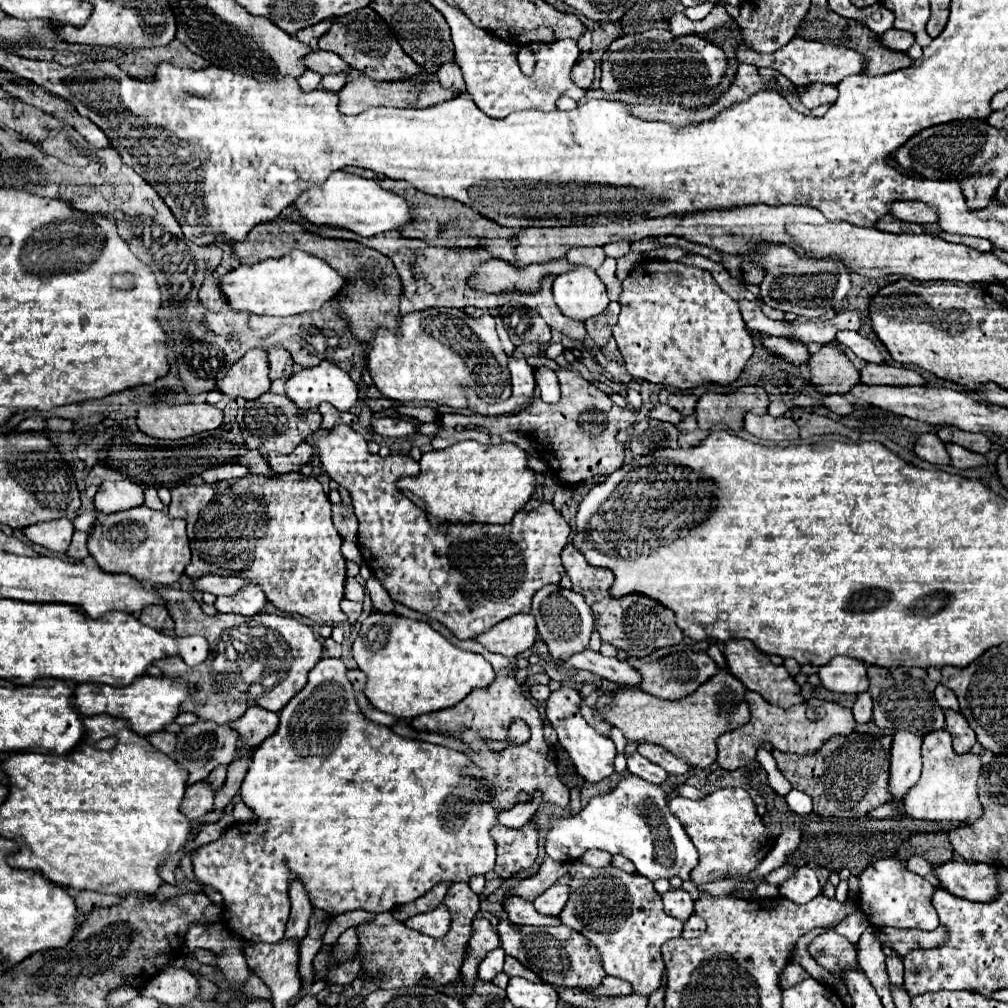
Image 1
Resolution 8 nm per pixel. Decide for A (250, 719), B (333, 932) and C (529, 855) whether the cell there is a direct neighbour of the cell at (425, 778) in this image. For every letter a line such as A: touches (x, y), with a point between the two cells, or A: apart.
A: touches (272, 734)
B: touches (354, 910)
C: touches (495, 846)

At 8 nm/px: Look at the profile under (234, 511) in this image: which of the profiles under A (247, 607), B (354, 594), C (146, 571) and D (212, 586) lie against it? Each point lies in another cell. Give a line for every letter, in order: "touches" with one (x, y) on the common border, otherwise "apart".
A: touches (261, 586)
B: touches (344, 587)
C: touches (186, 535)
D: touches (220, 575)

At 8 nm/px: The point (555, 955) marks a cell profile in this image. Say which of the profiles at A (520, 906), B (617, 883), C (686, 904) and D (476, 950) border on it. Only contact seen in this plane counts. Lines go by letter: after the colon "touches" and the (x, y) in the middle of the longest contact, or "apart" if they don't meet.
A: touches (527, 925)
B: touches (591, 942)
C: apart
D: touches (499, 938)

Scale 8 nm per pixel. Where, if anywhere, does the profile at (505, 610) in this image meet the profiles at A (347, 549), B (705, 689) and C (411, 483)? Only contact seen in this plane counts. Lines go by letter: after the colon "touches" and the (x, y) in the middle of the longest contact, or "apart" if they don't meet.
A: touches (359, 551)
B: apart
C: touches (443, 521)

